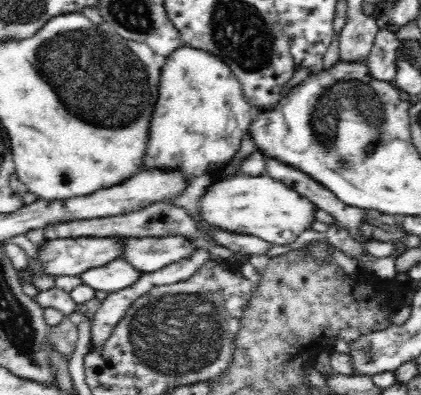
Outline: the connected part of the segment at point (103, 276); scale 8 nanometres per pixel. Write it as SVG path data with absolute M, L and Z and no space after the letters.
M119 259L80 274L82 283L96 291L117 292L136 284L142 276L132 264Z

